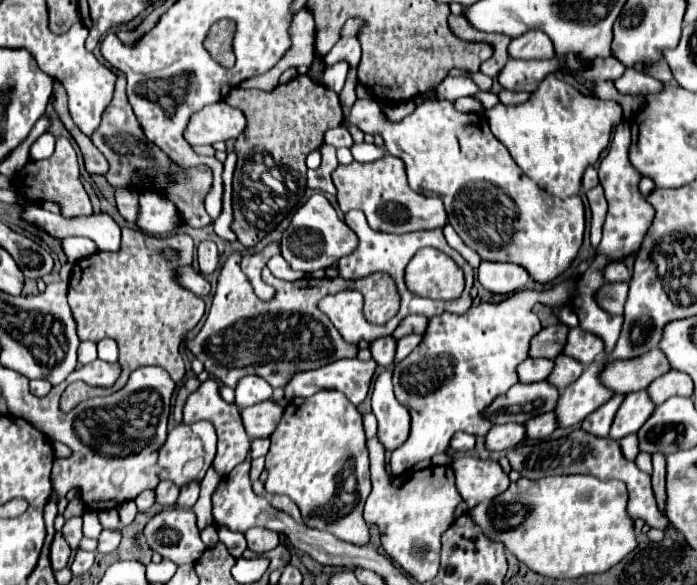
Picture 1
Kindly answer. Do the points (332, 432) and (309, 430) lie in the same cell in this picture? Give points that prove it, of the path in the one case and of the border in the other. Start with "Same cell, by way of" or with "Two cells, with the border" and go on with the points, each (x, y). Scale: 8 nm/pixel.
Same cell, by way of (327, 429)

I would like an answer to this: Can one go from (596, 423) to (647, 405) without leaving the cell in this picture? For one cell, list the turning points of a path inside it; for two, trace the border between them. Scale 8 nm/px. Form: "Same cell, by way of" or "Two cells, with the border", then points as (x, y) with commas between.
Two cells, with the border (608, 437), (611, 424), (615, 419), (617, 410), (621, 407), (621, 404), (625, 399), (625, 395)

